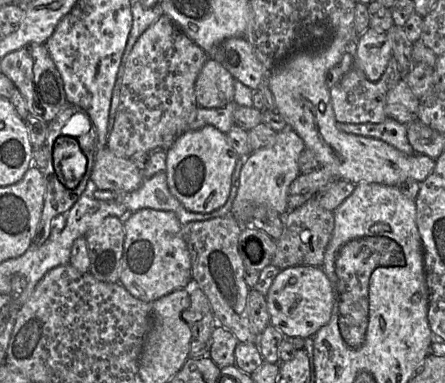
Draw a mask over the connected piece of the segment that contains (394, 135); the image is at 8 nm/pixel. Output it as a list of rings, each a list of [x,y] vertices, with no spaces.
[[[387,119],[382,123],[337,123],[337,127],[346,133],[373,137],[385,141],[398,150],[412,155],[416,152],[409,143],[407,133],[408,125],[402,124],[397,120]]]

